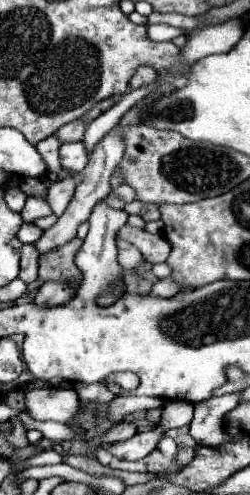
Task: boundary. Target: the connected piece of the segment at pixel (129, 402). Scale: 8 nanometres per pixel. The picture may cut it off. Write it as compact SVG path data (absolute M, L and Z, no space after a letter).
M116 396L110 402L110 420L116 424L120 420L126 418L126 414L134 412L134 410L150 410L150 408L162 408L166 406L168 400L164 398L152 398L152 396Z

